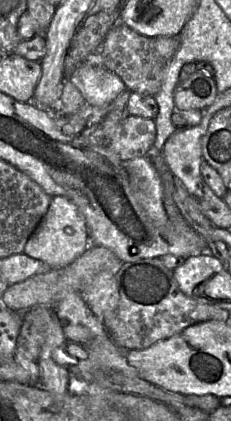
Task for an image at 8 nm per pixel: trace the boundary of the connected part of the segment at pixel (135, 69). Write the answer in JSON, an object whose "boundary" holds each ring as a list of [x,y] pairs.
{"boundary":[[[115,24],[100,47],[104,66],[116,74],[130,92],[154,97],[160,90],[162,79],[180,45],[178,37],[147,37],[127,26]]]}

